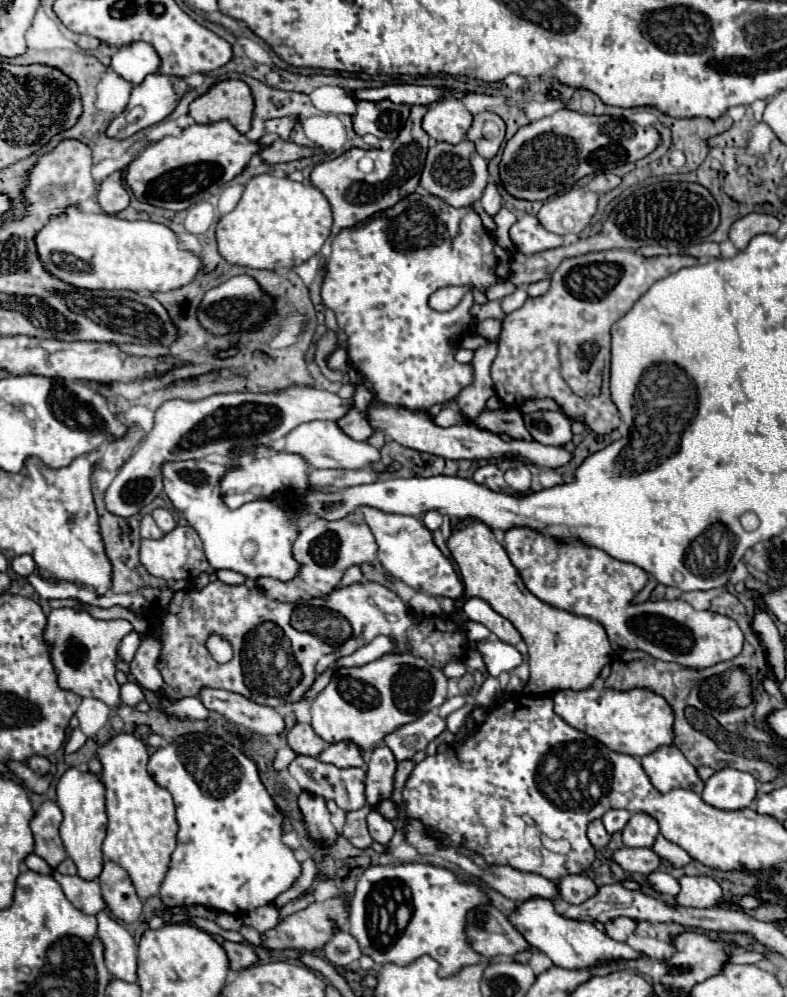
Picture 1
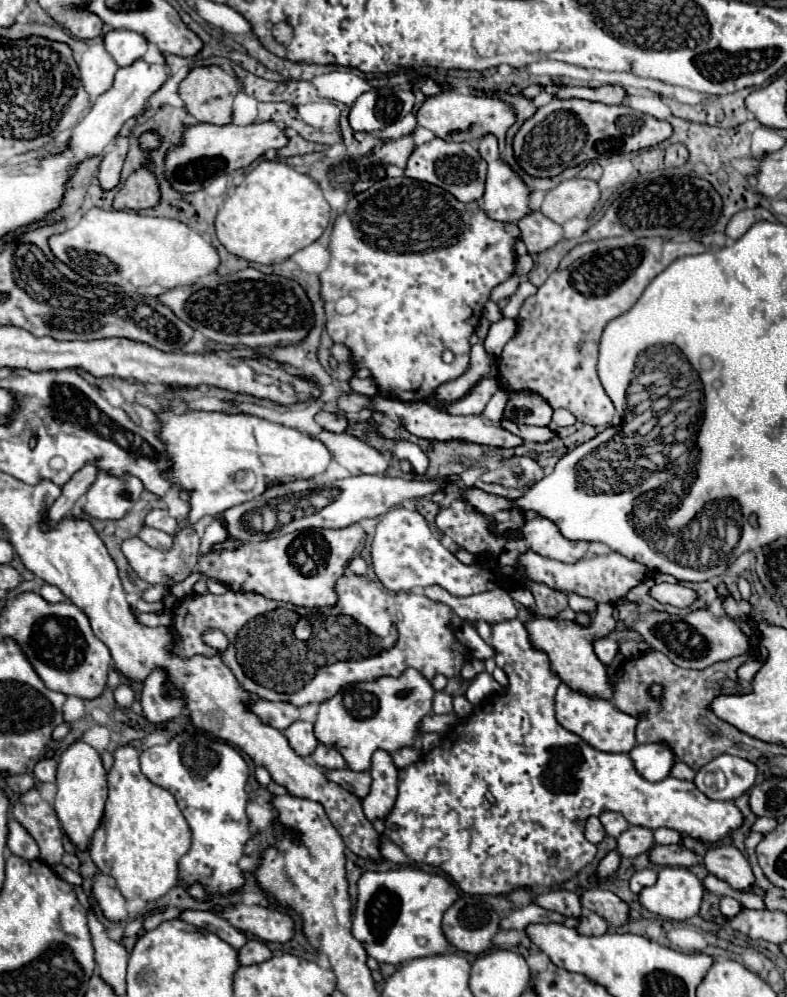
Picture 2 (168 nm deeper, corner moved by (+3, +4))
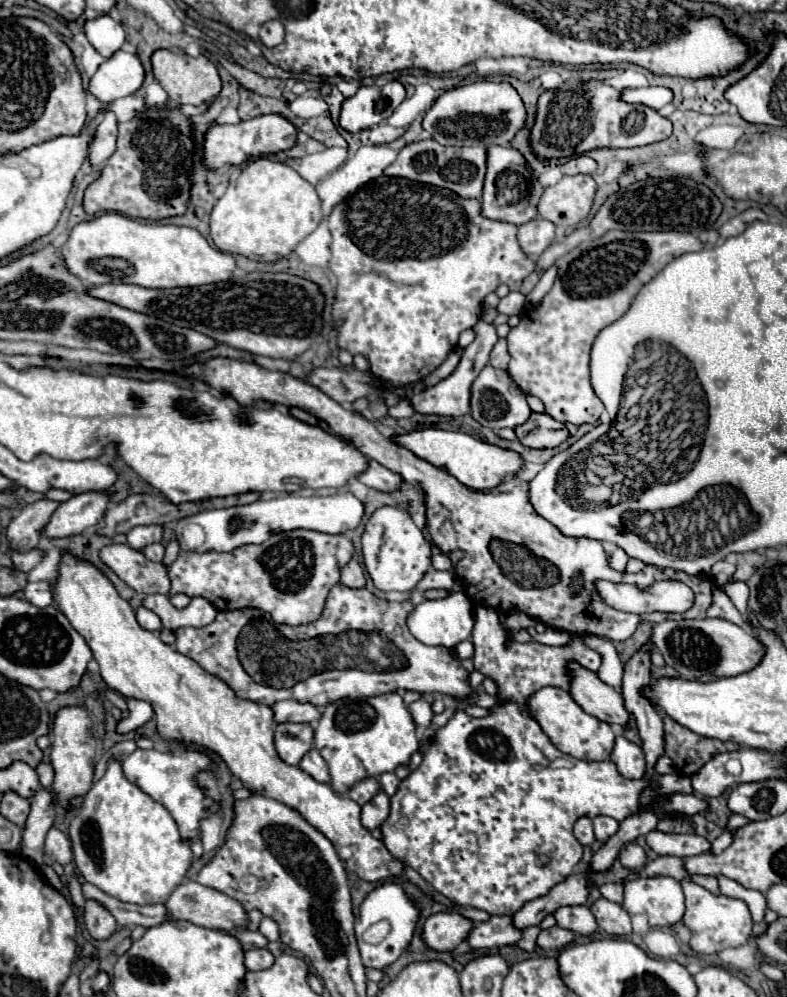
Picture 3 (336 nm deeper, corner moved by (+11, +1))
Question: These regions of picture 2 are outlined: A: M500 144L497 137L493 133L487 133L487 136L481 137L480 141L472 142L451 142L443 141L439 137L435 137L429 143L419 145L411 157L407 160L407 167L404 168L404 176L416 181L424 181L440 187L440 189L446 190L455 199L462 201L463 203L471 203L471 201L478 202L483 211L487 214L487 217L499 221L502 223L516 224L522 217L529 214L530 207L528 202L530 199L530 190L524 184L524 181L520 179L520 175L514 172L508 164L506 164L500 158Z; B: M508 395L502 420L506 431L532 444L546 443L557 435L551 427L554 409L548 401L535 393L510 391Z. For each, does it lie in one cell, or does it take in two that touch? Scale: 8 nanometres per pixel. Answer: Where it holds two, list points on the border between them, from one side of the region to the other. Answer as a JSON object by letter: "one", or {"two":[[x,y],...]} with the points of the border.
{"A":{"two":[[476,144],[477,152],[486,166],[483,194],[479,203]]},"B":{"two":[[503,419],[513,420],[519,424],[550,427]]}}

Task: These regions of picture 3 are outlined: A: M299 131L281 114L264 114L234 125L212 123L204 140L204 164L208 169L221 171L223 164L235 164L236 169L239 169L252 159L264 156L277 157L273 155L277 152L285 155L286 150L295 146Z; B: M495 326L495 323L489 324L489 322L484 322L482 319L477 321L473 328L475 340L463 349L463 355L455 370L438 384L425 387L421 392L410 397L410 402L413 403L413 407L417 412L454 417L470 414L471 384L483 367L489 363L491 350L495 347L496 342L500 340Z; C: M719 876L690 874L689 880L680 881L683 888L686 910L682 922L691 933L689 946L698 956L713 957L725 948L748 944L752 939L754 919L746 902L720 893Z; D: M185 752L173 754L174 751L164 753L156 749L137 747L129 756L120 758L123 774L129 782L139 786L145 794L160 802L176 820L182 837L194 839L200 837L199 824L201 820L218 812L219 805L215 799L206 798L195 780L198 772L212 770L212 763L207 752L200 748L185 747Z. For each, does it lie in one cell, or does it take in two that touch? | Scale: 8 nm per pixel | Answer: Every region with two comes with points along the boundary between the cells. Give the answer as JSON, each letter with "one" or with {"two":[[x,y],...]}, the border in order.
{"A":"one","B":"one","C":{"two":[[690,880],[695,880],[712,893],[720,893]]},"D":"one"}

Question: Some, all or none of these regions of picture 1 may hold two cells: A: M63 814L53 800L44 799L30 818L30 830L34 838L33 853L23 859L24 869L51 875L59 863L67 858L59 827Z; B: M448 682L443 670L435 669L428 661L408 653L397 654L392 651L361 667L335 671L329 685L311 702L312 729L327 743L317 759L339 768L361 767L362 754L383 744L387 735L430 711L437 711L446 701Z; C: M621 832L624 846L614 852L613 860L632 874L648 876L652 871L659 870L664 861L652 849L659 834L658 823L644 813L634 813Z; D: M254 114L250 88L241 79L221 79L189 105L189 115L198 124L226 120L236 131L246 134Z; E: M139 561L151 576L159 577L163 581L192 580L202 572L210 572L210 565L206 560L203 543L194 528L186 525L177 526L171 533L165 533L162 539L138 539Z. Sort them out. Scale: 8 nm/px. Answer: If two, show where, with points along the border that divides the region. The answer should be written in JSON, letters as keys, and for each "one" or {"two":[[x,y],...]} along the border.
{"A":{"two":[[33,853],[35,852],[52,870]]},"B":{"two":[[327,744],[340,740],[350,740],[362,753]]},"C":{"two":[[623,847],[637,847],[651,848]]},"D":"one","E":"one"}

